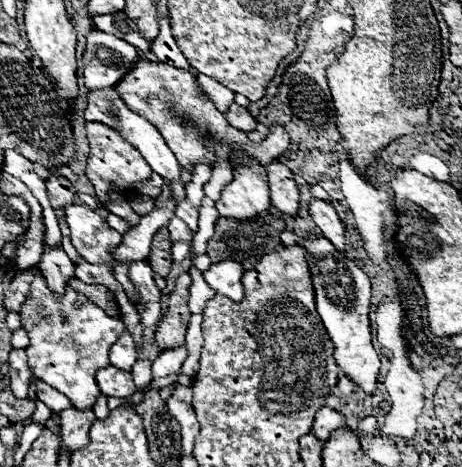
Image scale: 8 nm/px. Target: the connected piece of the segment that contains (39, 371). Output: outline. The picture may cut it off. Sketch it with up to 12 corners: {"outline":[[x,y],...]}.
{"outline":[[38,268],[20,308],[34,376],[90,410],[126,330]]}

